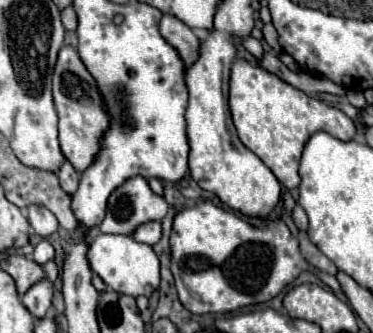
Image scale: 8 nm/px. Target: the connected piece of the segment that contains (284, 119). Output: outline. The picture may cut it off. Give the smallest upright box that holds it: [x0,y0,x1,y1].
[230,60,356,190]

